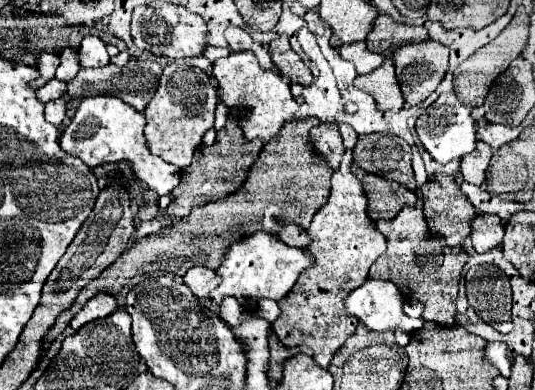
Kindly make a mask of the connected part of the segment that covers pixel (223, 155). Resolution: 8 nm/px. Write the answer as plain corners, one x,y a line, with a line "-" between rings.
226,121
224,129
216,133
216,141
210,147
200,147
194,153
194,161
182,169
180,185
172,191
174,199
166,207
168,215
186,217
192,207
206,205
210,201
218,201
230,193
234,193
246,177
246,171
252,167
260,153
260,141
246,141
242,137
242,129
236,121

